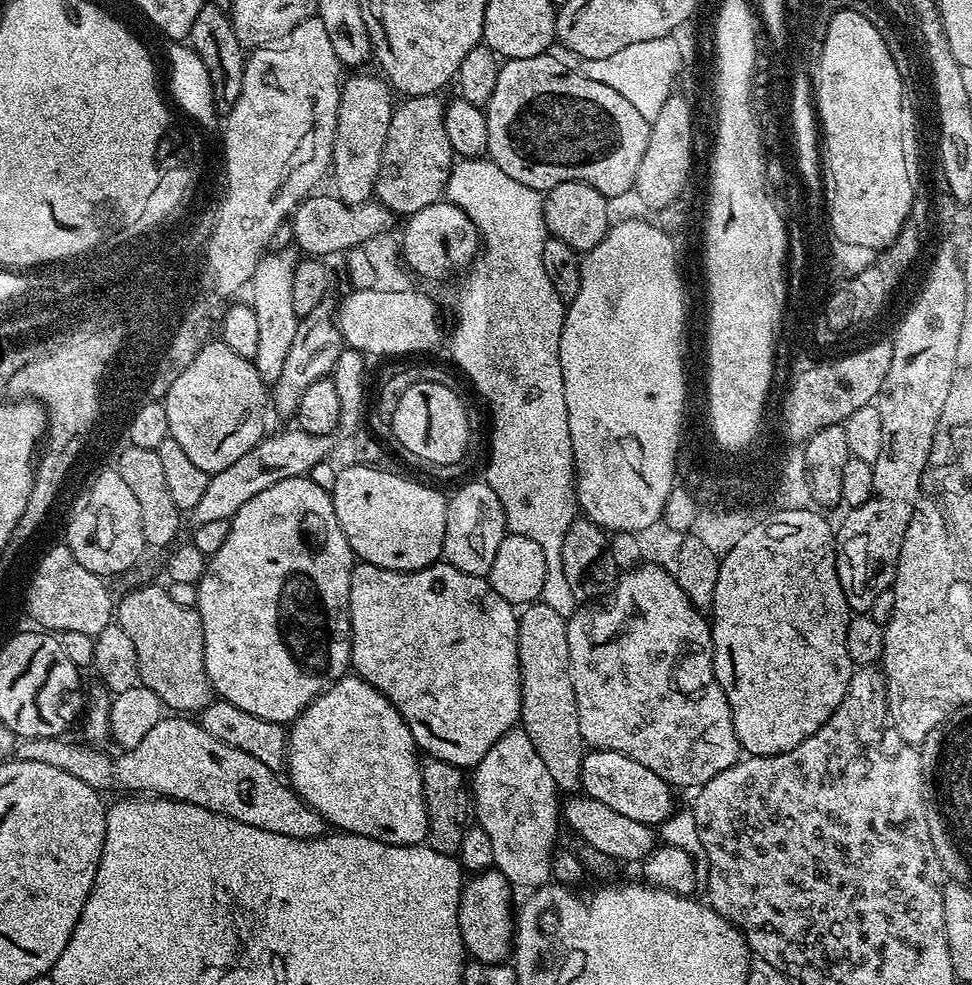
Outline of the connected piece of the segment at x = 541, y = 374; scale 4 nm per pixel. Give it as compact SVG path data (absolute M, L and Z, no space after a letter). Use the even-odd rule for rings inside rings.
M477 158L474 160L457 159L452 165L452 172L448 175L448 187L446 189L447 203L461 208L472 219L476 227L479 240L479 248L475 260L468 265L463 273L464 281L456 288L456 301L452 308L456 311L456 325L450 328L450 340L452 336L452 356L456 364L472 379L472 384L484 395L488 408L492 411L492 453L488 456L488 469L485 470L483 479L498 494L498 502L502 502L504 522L507 531L513 536L525 536L534 538L538 546L542 546L542 554L546 554L546 582L542 582L542 594L540 600L550 606L562 617L570 617L578 611L578 602L570 591L570 585L566 583L566 574L562 574L562 538L566 538L566 530L570 530L572 523L578 518L578 505L576 502L576 467L574 466L574 454L570 446L570 422L566 414L566 394L562 386L562 366L558 358L558 346L560 345L560 327L564 324L566 311L565 301L550 286L550 278L546 278L546 270L542 266L542 246L546 239L544 226L544 197L545 193L534 190L530 186L522 186L522 182L514 182L510 174L506 174L492 160Z

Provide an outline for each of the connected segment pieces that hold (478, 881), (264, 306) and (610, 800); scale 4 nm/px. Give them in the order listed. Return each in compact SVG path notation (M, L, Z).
M491 868L475 873L461 887L459 900L459 926L463 934L465 949L479 963L501 963L512 946L514 918L510 910L512 887L506 877Z
M286 251L261 256L250 281L250 303L254 315L258 317L258 354L254 357L254 363L258 374L266 382L275 382L278 374L282 374L282 362L286 362L286 354L290 354L296 333L298 317L291 298L291 279L294 278L298 260L292 255L291 251Z
M608 748L585 751L580 788L583 795L610 806L610 810L623 814L625 818L634 818L634 822L642 822L649 826L663 824L674 812L672 806L674 792L668 781L658 778L658 774L642 766L642 762L620 752L612 752Z

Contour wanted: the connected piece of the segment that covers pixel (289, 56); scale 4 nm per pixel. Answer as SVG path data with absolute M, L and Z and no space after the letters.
M313 14L308 19L303 20L298 26L294 26L294 30L289 32L283 42L277 43L275 46L265 46L247 53L244 61L244 77L242 78L242 94L238 94L238 102L226 113L228 120L224 124L224 157L222 164L227 166L229 178L232 182L264 182L268 186L268 190L276 192L280 186L292 190L292 205L295 208L309 196L317 191L316 183L320 179L329 175L332 167L332 143L334 142L334 134L336 133L336 123L338 122L338 106L340 105L340 89L342 87L341 62L338 56L334 54L334 49L330 44L329 35L322 26L322 22L318 16Z

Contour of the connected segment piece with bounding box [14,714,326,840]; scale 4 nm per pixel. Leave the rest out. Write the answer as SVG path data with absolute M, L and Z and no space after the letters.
M168 714L142 737L138 746L121 751L121 756L108 757L100 752L99 747L87 746L85 743L71 744L68 738L34 738L21 739L14 753L17 760L30 762L46 762L46 766L54 766L58 770L66 770L66 774L74 774L78 782L86 782L86 786L95 788L101 794L108 791L116 794L147 794L152 798L181 800L183 804L202 806L219 816L242 822L246 826L258 826L258 830L270 830L270 834L286 834L286 838L299 840L317 840L325 835L326 821L310 807L293 789L280 780L270 766L258 762L258 758L250 758L250 754L242 754L242 750L234 750L234 746L226 746L226 742L218 742L214 734L206 734L195 719L184 714Z

